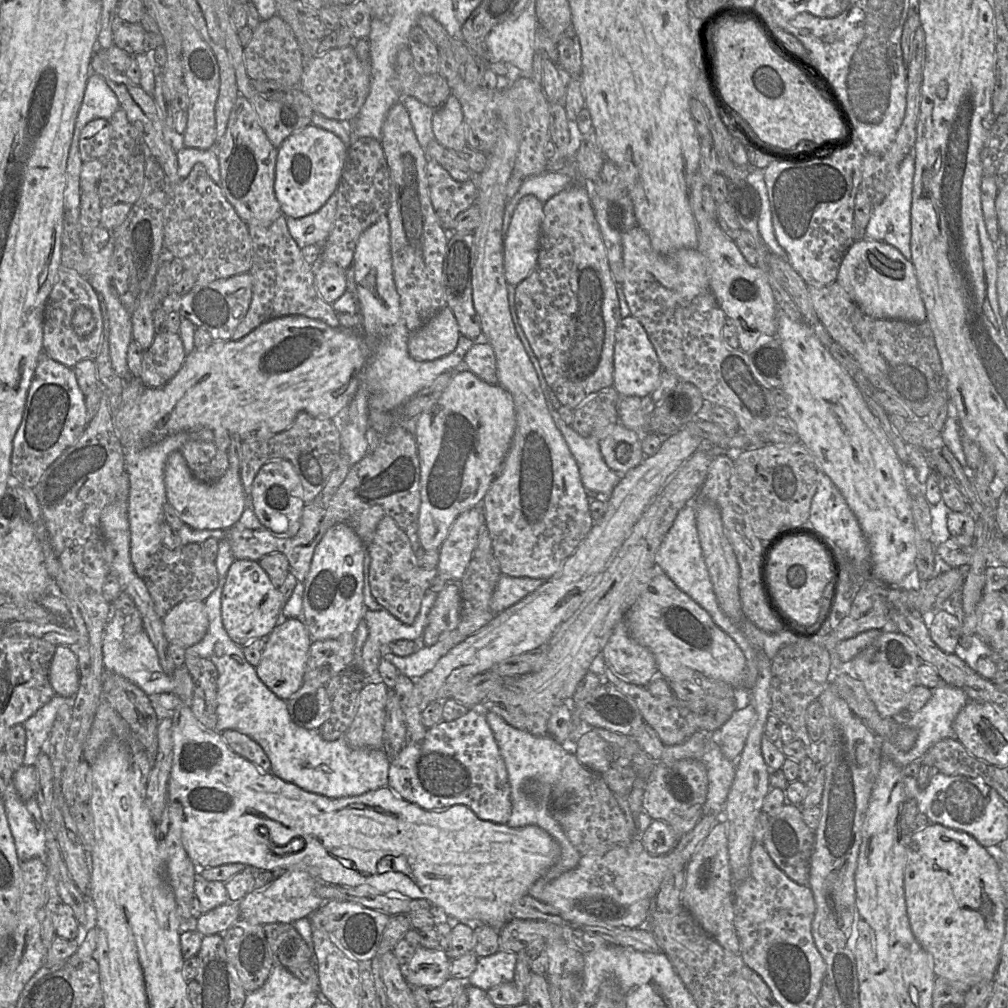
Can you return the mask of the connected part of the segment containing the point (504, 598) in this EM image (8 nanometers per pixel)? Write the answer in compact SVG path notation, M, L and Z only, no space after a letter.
M501 575L493 592L490 608L495 616L537 590L546 580Z

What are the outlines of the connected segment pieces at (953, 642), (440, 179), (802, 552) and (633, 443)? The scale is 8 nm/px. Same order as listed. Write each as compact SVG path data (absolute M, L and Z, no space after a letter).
M938 609L930 626L930 637L945 653L953 654L961 638L962 625L959 617Z
M429 159L426 167L430 199L445 231L453 231L457 216L476 204L478 188L472 180L459 182L437 161Z
M792 536L771 553L768 579L771 592L783 612L800 624L810 624L817 616L822 591L831 578L828 557L822 547L807 536Z
M620 422L613 425L599 440L600 452L607 466L624 475L646 457L641 448L641 436Z

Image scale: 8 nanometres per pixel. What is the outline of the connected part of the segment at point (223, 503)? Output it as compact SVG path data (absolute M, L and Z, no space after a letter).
M180 451L169 454L165 464L164 482L168 503L173 506L180 519L194 529L229 529L238 522L249 505L240 470L228 468L215 483L203 483L193 476Z

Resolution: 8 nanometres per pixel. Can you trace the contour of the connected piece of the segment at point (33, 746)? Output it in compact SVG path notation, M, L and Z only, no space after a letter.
M54 697L42 706L24 723L26 731L26 751L23 760L25 766L35 765L38 755L43 752L43 746L49 737L59 709L63 705L74 706L74 697Z

